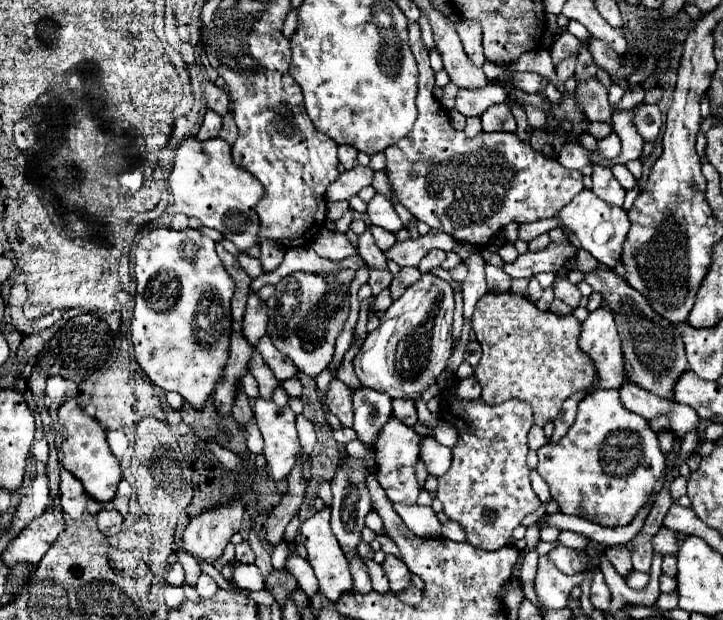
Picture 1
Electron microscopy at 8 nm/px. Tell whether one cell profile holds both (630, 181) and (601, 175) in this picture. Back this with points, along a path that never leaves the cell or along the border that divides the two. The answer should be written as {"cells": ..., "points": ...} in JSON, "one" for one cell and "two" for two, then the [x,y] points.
{"cells":"two","points":[[611,168],[612,174],[614,174],[616,180],[618,180],[618,182],[620,182],[620,184],[627,191]]}

